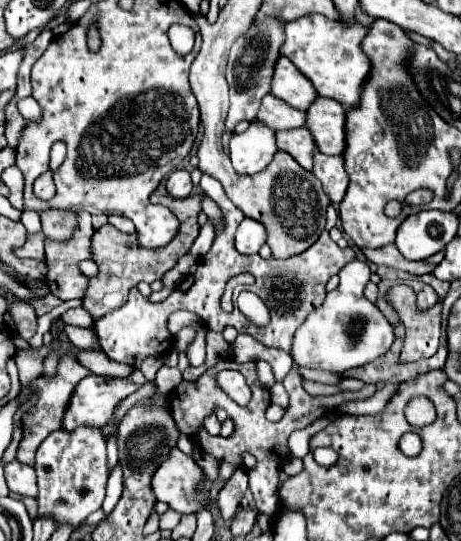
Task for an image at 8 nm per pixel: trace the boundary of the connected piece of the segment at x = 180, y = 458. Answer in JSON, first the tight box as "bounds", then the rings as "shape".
{"bounds":[151,448,207,514],"shape":[[[171,448],[169,456],[159,464],[151,478],[151,488],[157,500],[167,502],[181,514],[197,512],[207,504],[207,496],[195,496],[195,486],[201,480],[201,468],[193,458],[179,448]]]}

